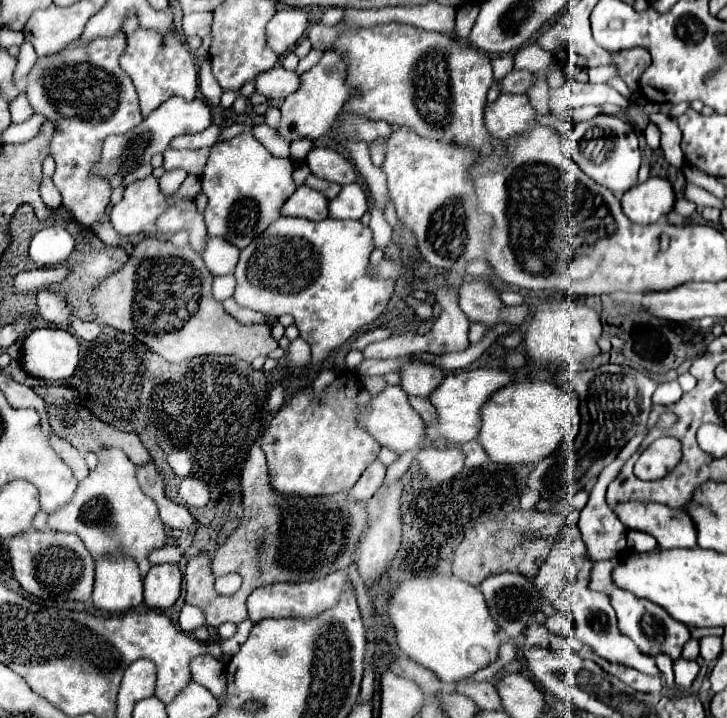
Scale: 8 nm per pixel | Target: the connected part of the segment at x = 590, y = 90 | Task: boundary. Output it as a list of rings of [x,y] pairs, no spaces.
[[[568,81],[566,87],[552,91],[552,99],[550,99],[550,107],[558,117],[566,117],[564,111],[568,111],[568,109],[590,105],[590,103],[600,103],[600,105],[616,103],[616,105],[622,105],[624,109],[628,107],[628,101],[618,91],[614,91],[612,87],[608,87],[604,83],[592,85],[592,83]]]

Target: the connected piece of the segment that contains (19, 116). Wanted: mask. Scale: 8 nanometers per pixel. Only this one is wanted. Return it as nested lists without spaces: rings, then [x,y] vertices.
[[[24,91],[16,99],[10,101],[10,115],[12,115],[12,123],[22,123],[22,121],[26,121],[34,115],[32,107],[28,105],[28,99],[26,99]]]

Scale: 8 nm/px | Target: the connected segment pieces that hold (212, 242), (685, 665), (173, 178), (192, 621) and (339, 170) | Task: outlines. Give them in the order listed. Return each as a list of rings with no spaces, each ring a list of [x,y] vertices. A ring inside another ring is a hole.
[[[208,239],[202,259],[212,275],[228,275],[234,273],[234,267],[238,263],[238,253],[240,249],[232,247],[230,243],[224,243],[224,239]]]
[[[678,657],[674,661],[674,677],[676,677],[676,685],[678,685],[678,691],[686,693],[694,681],[694,677],[698,675],[700,667],[696,661],[688,661],[688,659],[682,659]]]
[[[174,169],[174,171],[166,171],[160,179],[158,179],[158,185],[160,185],[160,191],[164,191],[164,195],[172,195],[180,185],[182,181],[188,177],[186,171],[182,169]]]
[[[186,603],[186,605],[182,607],[182,611],[180,611],[178,625],[180,625],[182,631],[192,633],[192,631],[196,631],[198,627],[204,627],[204,625],[206,625],[206,617],[204,617],[204,613],[202,613],[198,607]]]
[[[314,147],[306,155],[306,165],[310,167],[310,171],[316,177],[322,177],[322,179],[338,183],[338,185],[348,185],[348,183],[356,181],[356,171],[354,171],[352,163],[334,149]]]

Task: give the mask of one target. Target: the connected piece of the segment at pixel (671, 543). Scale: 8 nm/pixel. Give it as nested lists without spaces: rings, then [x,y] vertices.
[[[624,503],[614,511],[628,529],[640,529],[656,537],[662,549],[696,547],[696,525],[686,511],[672,511],[658,503]]]

